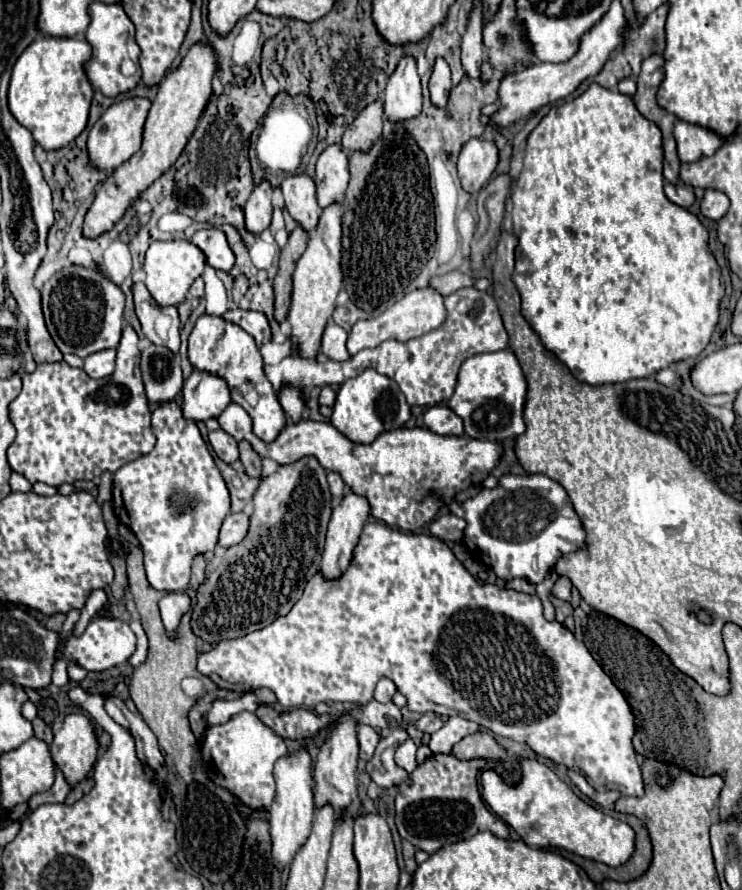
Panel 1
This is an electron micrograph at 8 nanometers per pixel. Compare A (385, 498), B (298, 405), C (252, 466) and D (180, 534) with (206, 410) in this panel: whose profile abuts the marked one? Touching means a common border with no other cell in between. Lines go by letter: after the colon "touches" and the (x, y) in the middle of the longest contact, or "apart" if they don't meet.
A: touches (223, 410)
B: apart
C: apart
D: touches (183, 415)

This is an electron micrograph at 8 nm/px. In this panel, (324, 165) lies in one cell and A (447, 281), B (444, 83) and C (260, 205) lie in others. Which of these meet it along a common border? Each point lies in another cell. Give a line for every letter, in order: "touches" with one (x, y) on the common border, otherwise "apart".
A: apart
B: apart
C: apart

